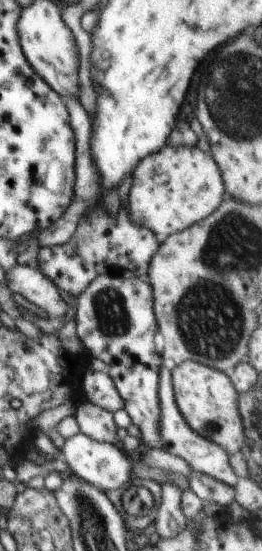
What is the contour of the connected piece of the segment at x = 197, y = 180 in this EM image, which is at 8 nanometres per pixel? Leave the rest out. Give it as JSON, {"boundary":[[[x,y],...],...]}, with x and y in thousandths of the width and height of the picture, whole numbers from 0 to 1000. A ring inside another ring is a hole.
{"boundary":[[[630,265],[538,290],[508,312],[500,396],[592,425],[653,428],[821,385],[859,358],[847,316],[805,278],[748,265]]]}

